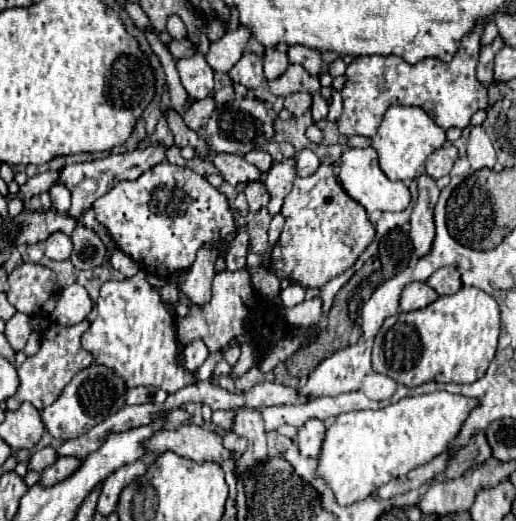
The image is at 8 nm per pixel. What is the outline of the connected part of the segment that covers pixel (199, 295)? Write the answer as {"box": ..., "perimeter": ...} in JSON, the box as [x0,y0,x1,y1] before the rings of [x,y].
{"box":[174,246,222,304],"perimeter":[[[202,246],[196,254],[194,264],[188,268],[186,276],[182,280],[174,280],[178,288],[194,302],[194,304],[206,304],[210,300],[210,284],[216,274],[214,262],[222,256],[220,248]]]}

